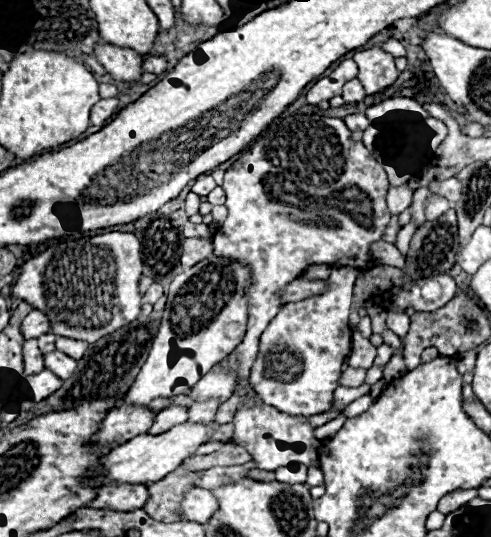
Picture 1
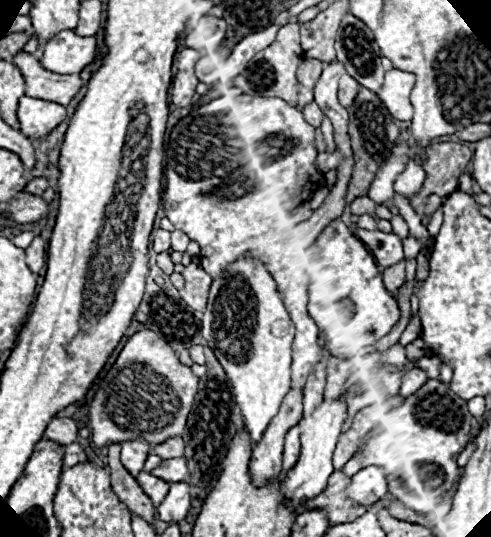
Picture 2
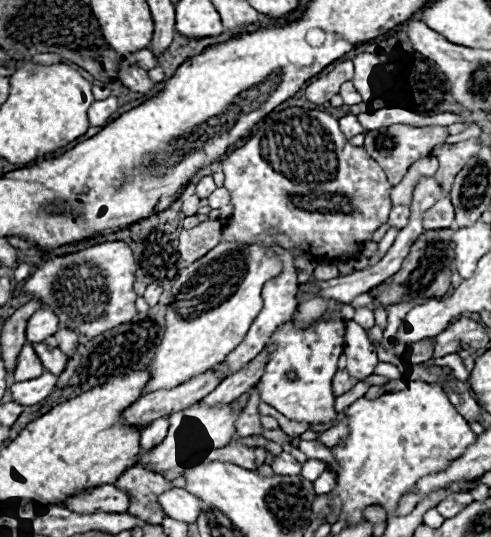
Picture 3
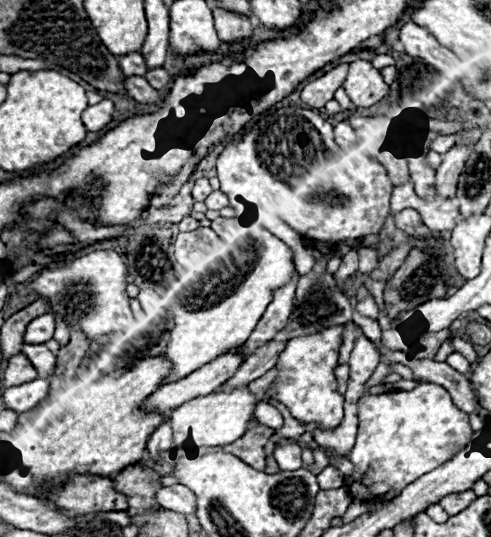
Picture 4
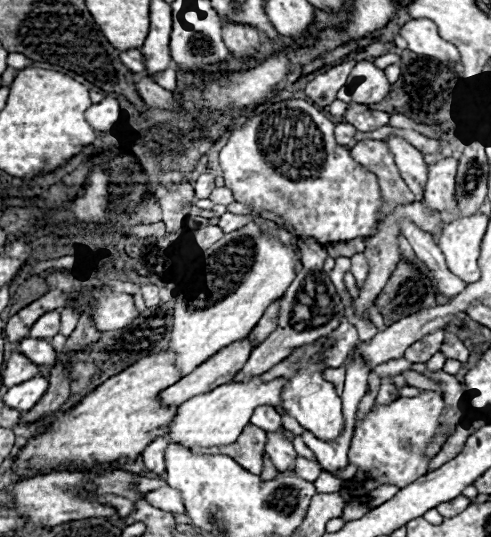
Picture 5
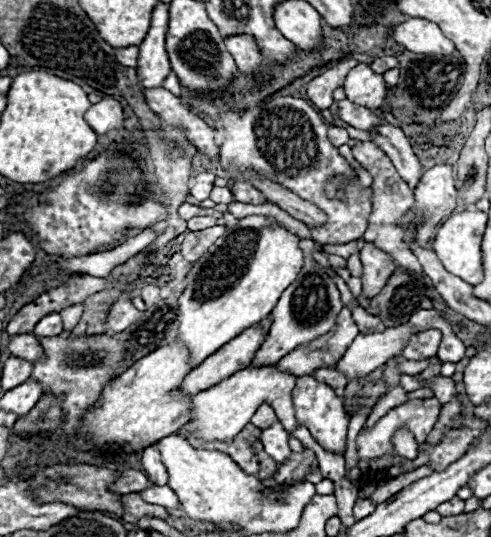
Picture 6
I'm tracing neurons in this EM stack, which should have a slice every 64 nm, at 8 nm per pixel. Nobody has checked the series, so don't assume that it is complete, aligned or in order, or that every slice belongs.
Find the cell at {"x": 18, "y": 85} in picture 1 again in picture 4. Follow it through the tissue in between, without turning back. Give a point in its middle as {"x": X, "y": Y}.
{"x": 41, "y": 120}

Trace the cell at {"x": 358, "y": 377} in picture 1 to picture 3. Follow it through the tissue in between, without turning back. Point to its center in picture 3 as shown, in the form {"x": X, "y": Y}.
{"x": 343, "y": 383}

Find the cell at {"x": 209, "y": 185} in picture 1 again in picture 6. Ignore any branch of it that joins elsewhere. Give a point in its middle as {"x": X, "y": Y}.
{"x": 203, "y": 184}

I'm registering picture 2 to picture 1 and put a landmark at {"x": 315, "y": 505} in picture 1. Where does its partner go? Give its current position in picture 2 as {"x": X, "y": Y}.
{"x": 455, "y": 390}

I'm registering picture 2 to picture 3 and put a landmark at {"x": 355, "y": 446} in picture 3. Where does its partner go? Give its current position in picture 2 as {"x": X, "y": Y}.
{"x": 444, "y": 320}

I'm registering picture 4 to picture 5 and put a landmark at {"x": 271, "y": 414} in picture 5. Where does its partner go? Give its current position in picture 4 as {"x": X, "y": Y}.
{"x": 275, "y": 411}

